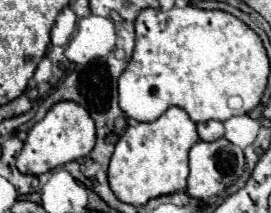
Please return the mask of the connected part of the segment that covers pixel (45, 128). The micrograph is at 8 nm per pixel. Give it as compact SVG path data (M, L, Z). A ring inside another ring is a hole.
M58 102L28 132L24 148L18 154L16 166L22 174L40 176L40 174L46 174L66 162L88 156L90 150L94 148L94 144L96 144L96 126L94 126L90 114L76 102Z

